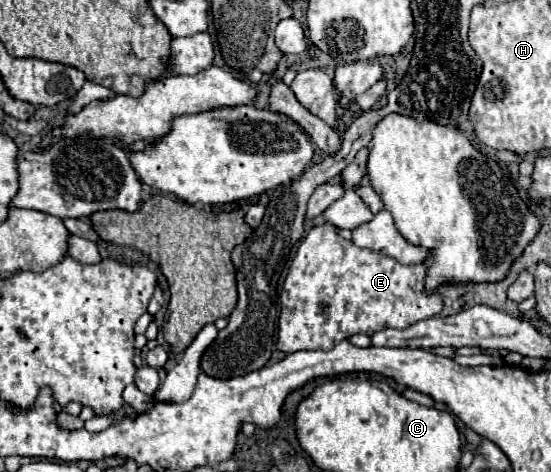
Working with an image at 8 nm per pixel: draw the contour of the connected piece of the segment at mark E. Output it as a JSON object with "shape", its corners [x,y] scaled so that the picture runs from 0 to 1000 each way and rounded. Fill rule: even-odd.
{"shape":[[[603,475],[570,479],[537,525],[537,542],[515,593],[508,623],[508,678],[505,678],[505,742],[526,750],[541,742],[599,742],[613,725],[632,720],[639,708],[675,712],[697,695],[737,695],[751,682],[788,674],[802,657],[799,623],[770,619],[770,559],[733,564],[715,547],[693,542],[690,534],[642,521],[635,508],[624,508],[610,496]]]}

